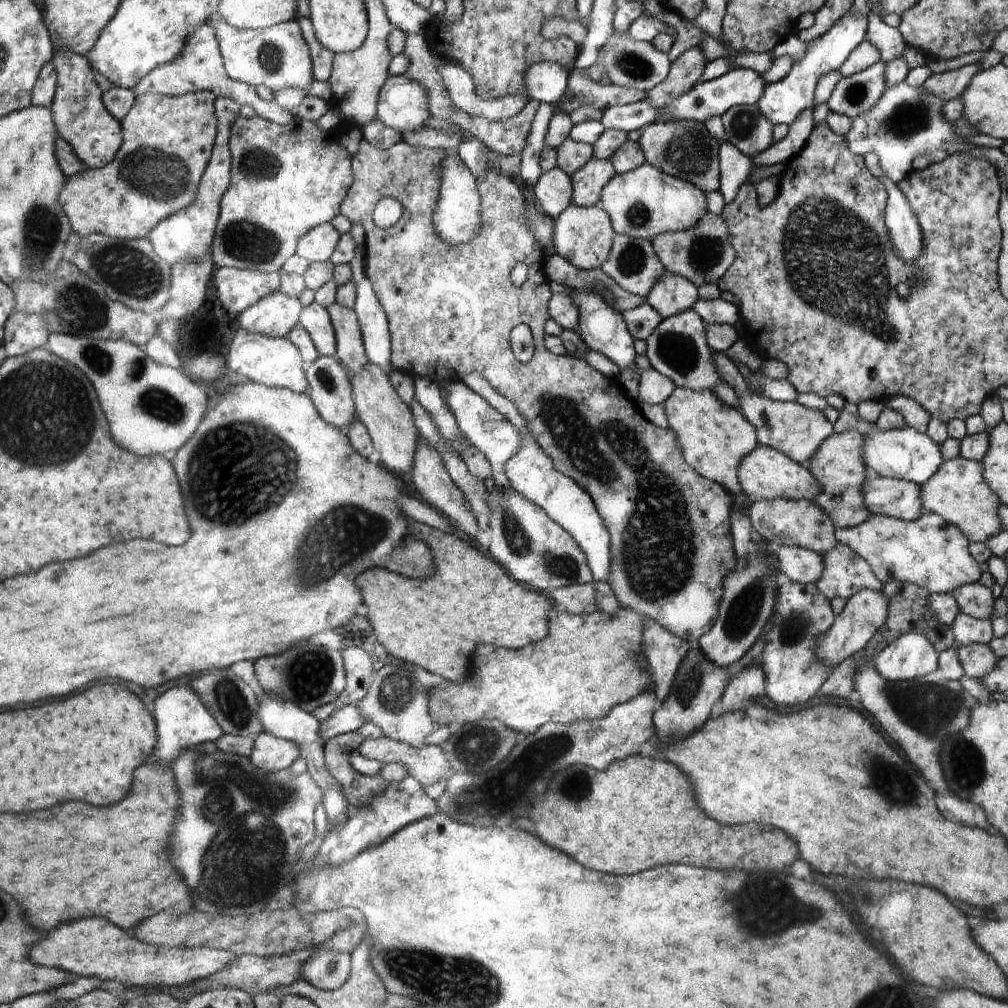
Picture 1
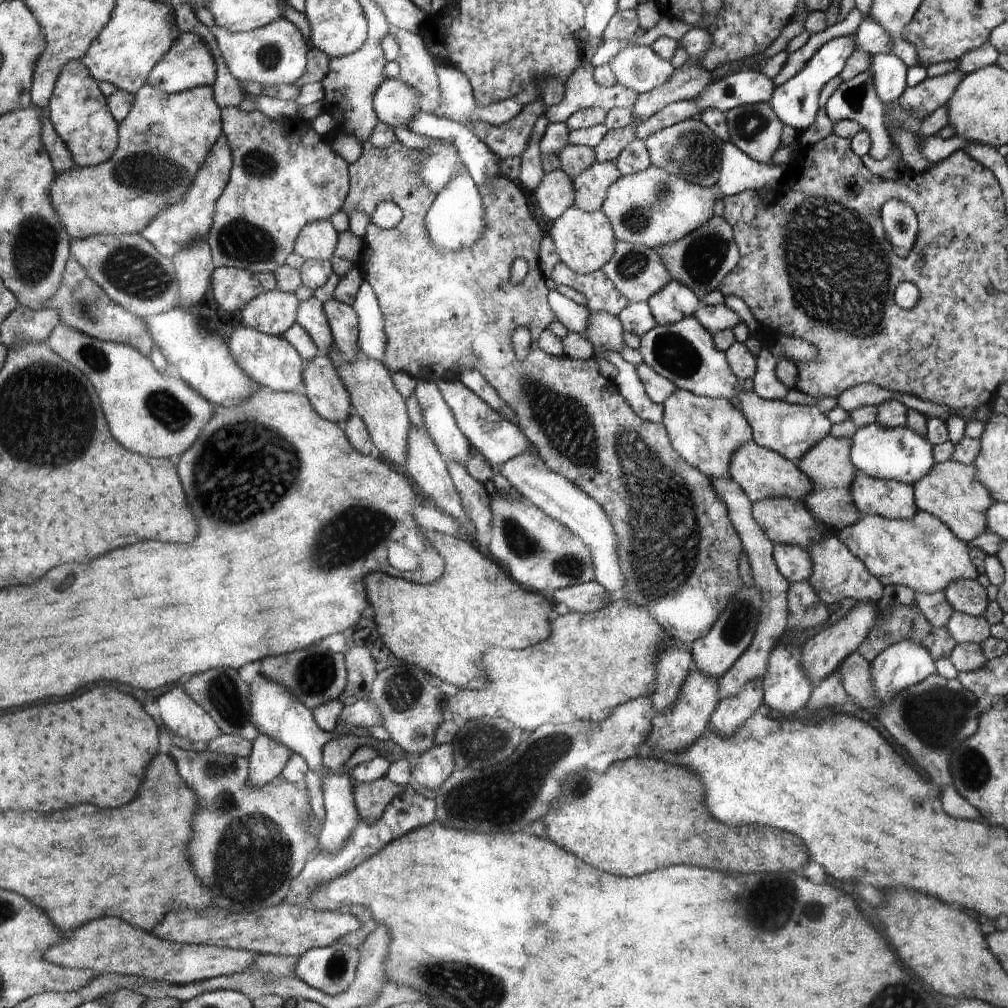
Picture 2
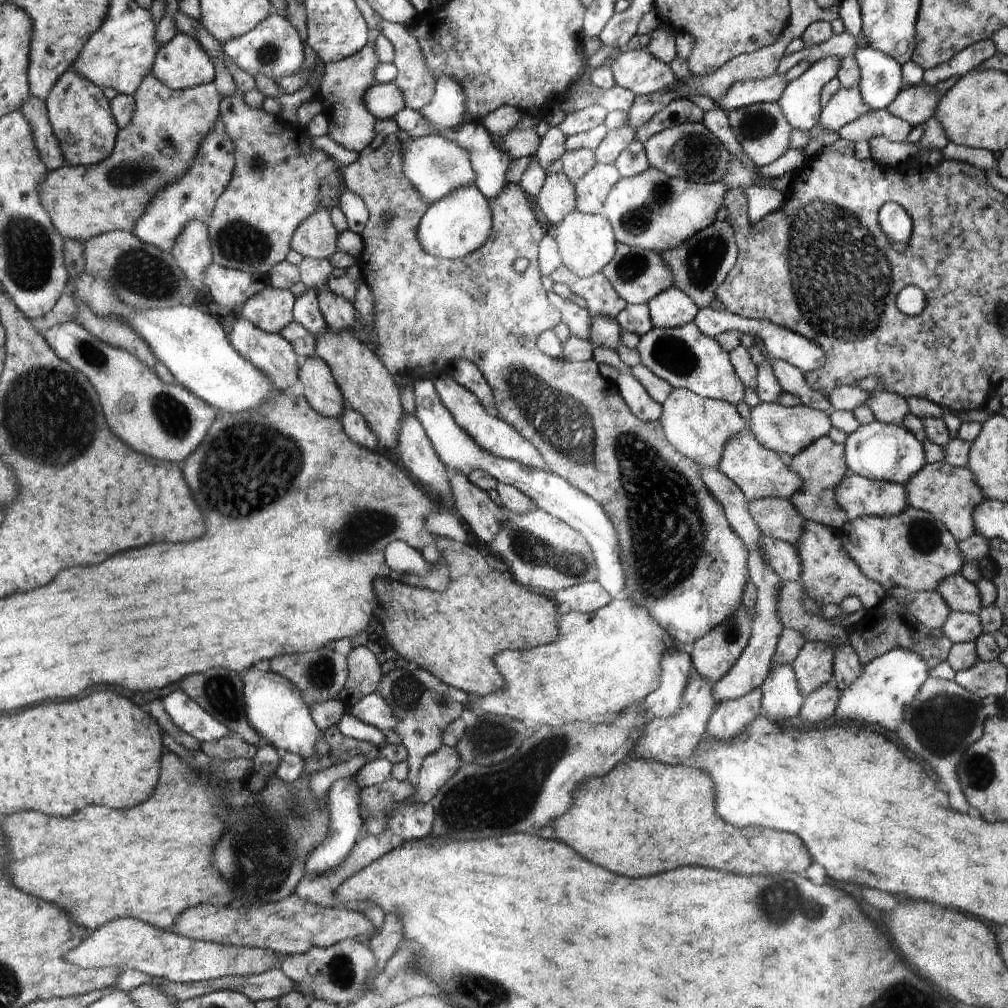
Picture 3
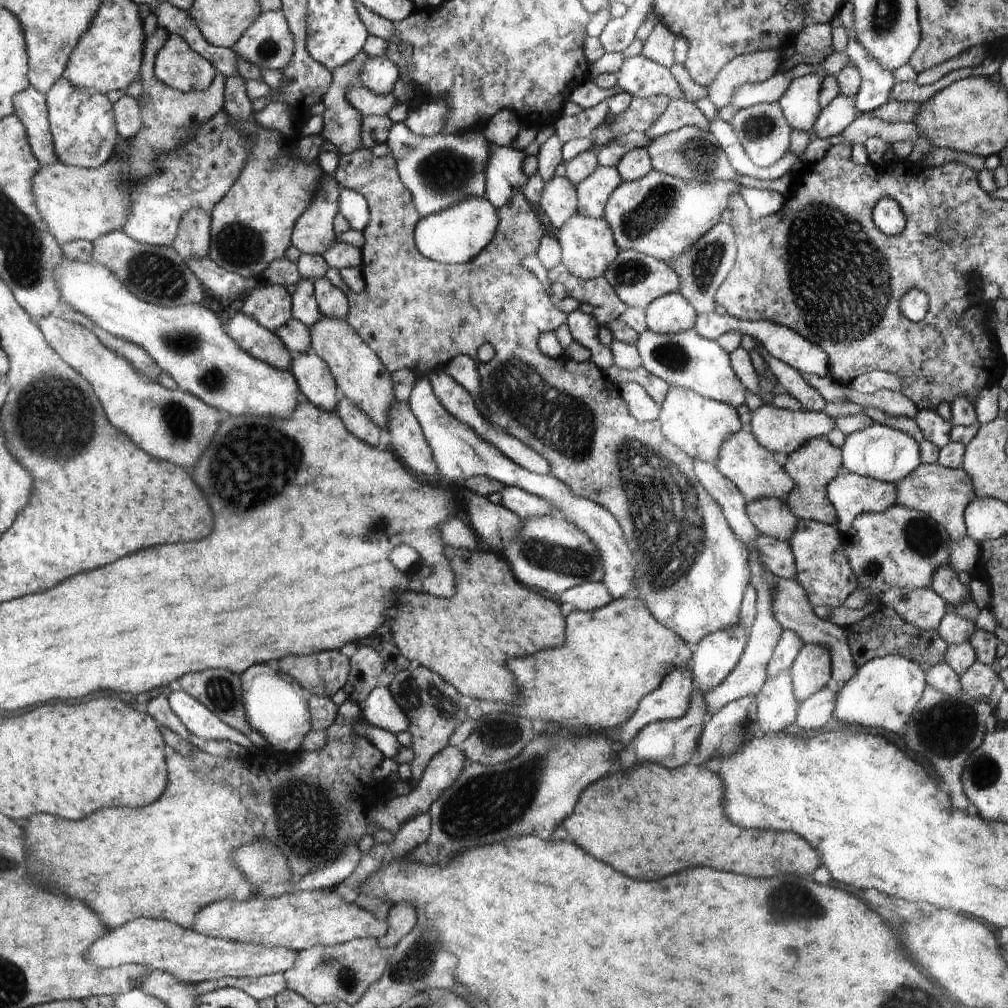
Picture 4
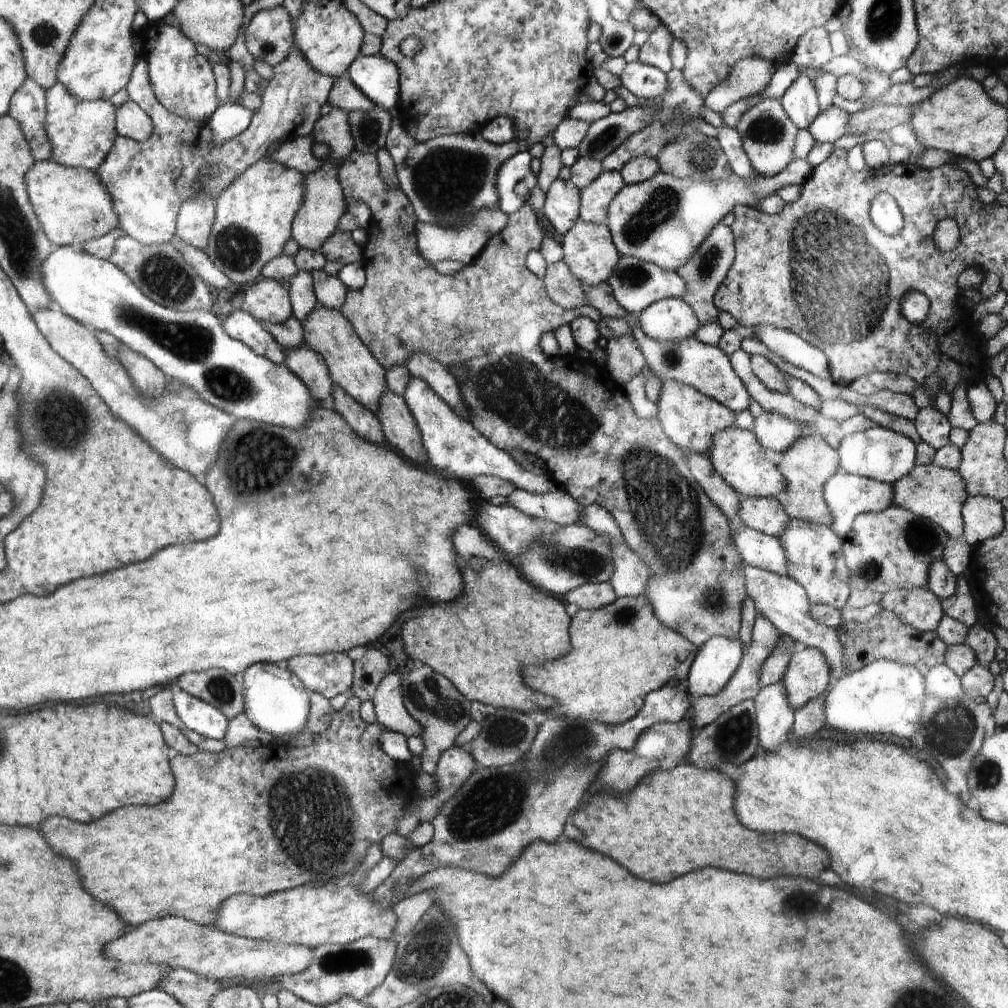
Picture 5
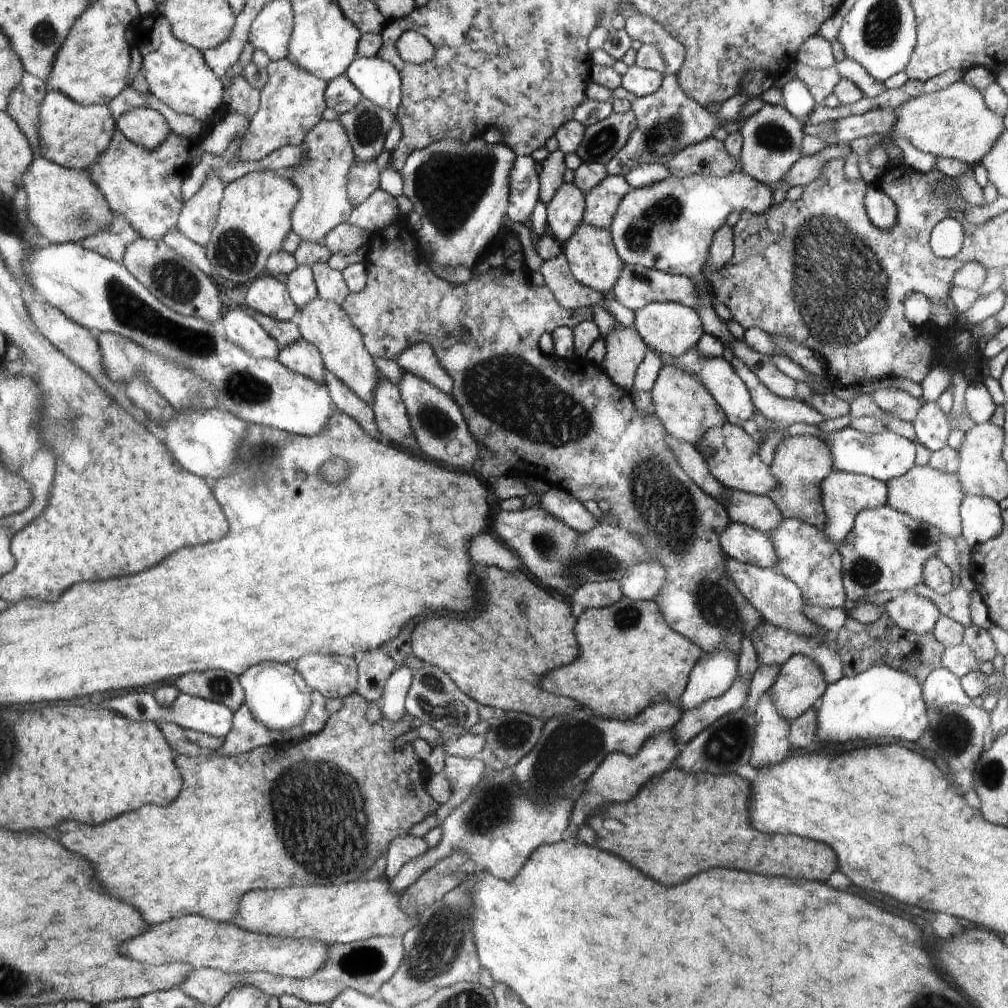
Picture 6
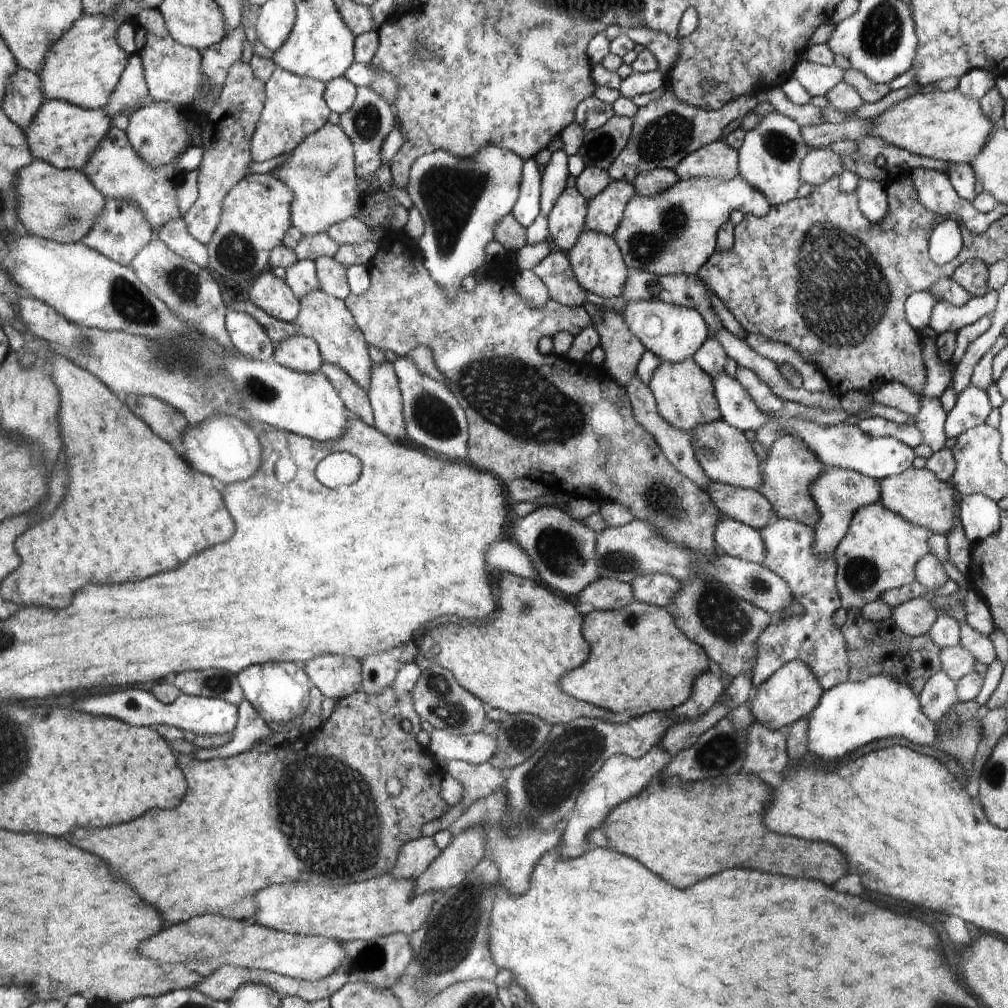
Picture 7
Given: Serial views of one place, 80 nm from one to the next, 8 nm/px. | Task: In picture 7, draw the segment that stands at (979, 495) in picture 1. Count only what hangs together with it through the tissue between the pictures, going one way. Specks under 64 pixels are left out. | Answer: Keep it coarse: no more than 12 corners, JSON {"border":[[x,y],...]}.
{"border":[[910,467],[880,479],[879,502],[944,536],[955,525],[952,482]]}

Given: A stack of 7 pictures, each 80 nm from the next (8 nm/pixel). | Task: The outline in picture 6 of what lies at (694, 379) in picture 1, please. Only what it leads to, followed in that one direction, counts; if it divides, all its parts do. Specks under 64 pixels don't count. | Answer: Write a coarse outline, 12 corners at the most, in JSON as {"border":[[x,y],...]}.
{"border":[[692,349],[664,364],[698,375],[727,415],[740,425],[755,406],[744,381],[717,350]]}

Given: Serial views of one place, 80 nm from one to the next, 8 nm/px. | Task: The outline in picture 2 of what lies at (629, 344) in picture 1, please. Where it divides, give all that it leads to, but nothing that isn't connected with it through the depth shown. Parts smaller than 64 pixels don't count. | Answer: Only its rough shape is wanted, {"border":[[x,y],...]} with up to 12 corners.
{"border":[[590,313],[585,337],[595,355],[622,354],[620,318]]}

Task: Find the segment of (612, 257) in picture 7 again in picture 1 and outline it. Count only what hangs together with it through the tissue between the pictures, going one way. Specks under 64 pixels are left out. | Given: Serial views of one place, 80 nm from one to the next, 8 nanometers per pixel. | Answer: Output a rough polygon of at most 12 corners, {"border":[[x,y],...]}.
{"border":[[574,202],[553,222],[553,248],[582,272],[614,248],[600,204]]}

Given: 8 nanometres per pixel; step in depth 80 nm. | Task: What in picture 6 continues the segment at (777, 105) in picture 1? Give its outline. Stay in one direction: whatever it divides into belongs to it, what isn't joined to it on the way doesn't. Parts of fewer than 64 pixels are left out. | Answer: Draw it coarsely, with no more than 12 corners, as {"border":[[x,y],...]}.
{"border":[[794,76],[781,88],[784,108],[806,125],[816,101]]}

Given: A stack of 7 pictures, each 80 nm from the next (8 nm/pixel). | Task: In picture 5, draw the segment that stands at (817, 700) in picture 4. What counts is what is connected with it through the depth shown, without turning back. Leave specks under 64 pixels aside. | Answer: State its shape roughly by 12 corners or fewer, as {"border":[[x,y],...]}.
{"border":[[825,696],[795,710],[791,737],[817,737],[823,728]]}

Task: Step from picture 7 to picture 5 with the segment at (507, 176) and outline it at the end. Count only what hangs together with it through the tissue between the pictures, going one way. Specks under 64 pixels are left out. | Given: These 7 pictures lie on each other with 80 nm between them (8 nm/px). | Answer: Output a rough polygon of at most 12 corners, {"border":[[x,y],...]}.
{"border":[[394,117],[385,149],[420,222],[456,229],[499,209],[521,150],[482,133],[417,141]]}

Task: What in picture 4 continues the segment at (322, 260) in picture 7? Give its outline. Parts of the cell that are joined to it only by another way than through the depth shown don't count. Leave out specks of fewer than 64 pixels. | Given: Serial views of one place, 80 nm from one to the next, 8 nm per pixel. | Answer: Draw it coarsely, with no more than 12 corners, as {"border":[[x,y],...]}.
{"border":[[328,278],[313,284],[326,318],[345,320],[348,296]]}

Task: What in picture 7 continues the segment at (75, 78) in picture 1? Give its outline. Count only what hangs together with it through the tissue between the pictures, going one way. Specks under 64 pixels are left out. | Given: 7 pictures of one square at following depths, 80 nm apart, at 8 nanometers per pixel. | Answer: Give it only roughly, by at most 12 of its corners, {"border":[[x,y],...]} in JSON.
{"border":[[44,100],[25,128],[33,160],[83,170],[106,109]]}

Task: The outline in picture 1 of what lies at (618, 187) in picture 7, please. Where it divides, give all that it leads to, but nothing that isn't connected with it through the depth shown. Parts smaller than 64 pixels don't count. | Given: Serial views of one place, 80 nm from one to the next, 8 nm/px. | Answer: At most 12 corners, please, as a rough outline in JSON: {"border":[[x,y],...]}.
{"border":[[593,158],[570,176],[574,204],[600,204],[616,174],[610,159]]}

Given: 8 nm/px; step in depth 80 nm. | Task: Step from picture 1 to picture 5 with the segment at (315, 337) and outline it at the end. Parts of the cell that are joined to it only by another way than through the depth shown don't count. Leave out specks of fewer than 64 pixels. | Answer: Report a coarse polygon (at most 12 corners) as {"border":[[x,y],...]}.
{"border":[[298,271],[290,280],[296,318],[304,322],[319,306],[314,275]]}

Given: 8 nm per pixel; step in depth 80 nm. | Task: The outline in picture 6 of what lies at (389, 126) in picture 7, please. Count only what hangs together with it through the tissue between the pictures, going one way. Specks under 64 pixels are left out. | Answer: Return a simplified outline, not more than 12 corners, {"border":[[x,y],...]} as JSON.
{"border":[[362,97],[338,120],[355,161],[385,152],[396,118]]}

